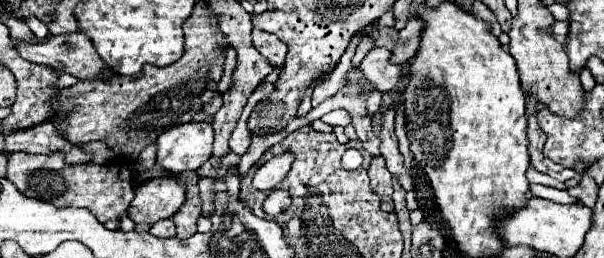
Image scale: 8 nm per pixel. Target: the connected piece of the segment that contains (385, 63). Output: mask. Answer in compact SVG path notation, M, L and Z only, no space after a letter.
M373 48L361 62L363 76L379 90L391 92L403 76L403 66L391 62L391 50Z

